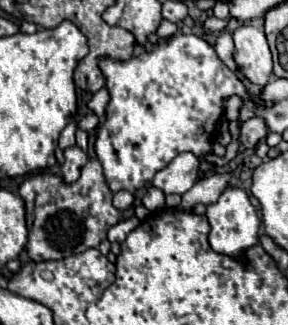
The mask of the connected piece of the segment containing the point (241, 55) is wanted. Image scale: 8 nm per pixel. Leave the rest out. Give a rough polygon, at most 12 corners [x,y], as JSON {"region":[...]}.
{"region":[[234,30],[234,60],[254,84],[272,78],[264,30]]}

